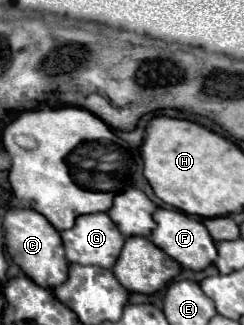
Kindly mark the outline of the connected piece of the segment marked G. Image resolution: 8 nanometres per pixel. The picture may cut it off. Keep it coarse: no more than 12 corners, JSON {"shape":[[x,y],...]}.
{"shape":[[108,214],[60,232],[72,264],[112,268],[124,236]]}

